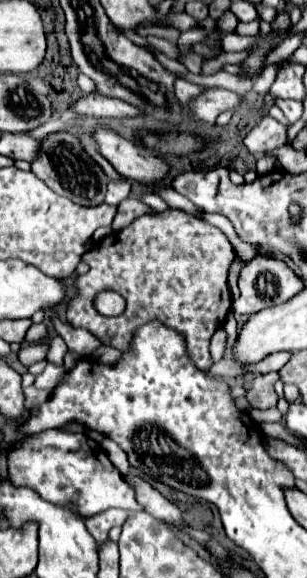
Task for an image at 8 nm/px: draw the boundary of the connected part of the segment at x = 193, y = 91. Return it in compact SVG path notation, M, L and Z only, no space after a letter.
M177 79L174 83L174 90L179 102L183 105L186 105L191 99L193 99L193 97L196 97L205 91L205 88L190 83L184 79Z

